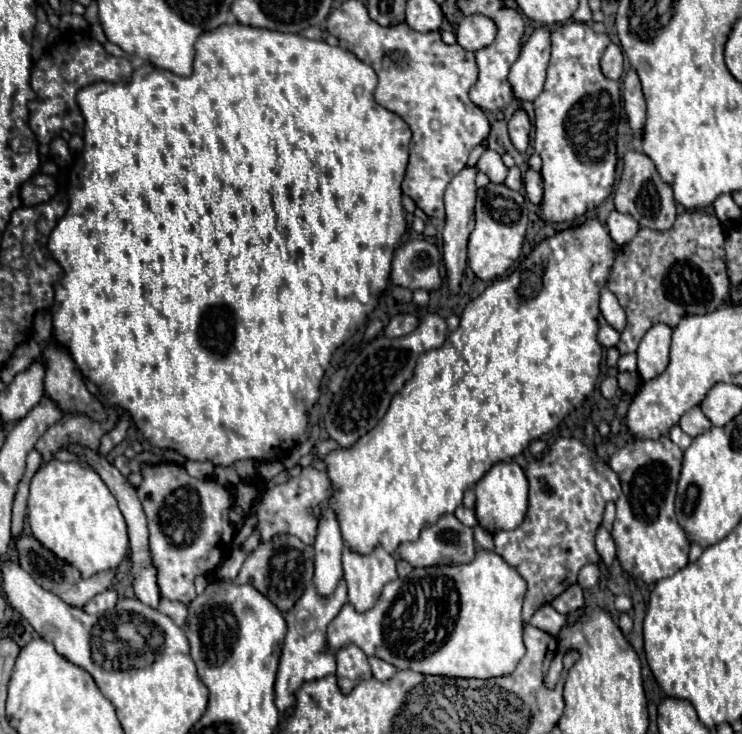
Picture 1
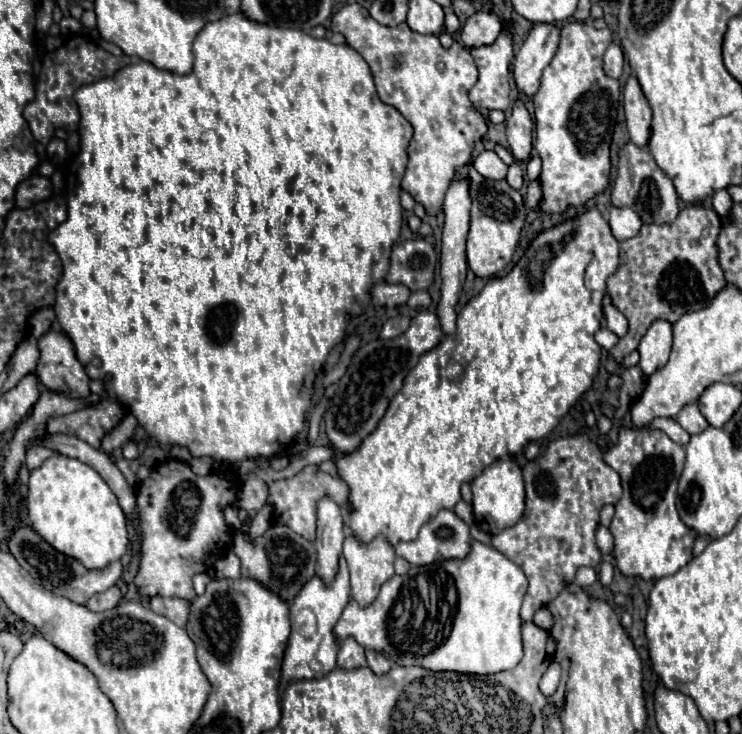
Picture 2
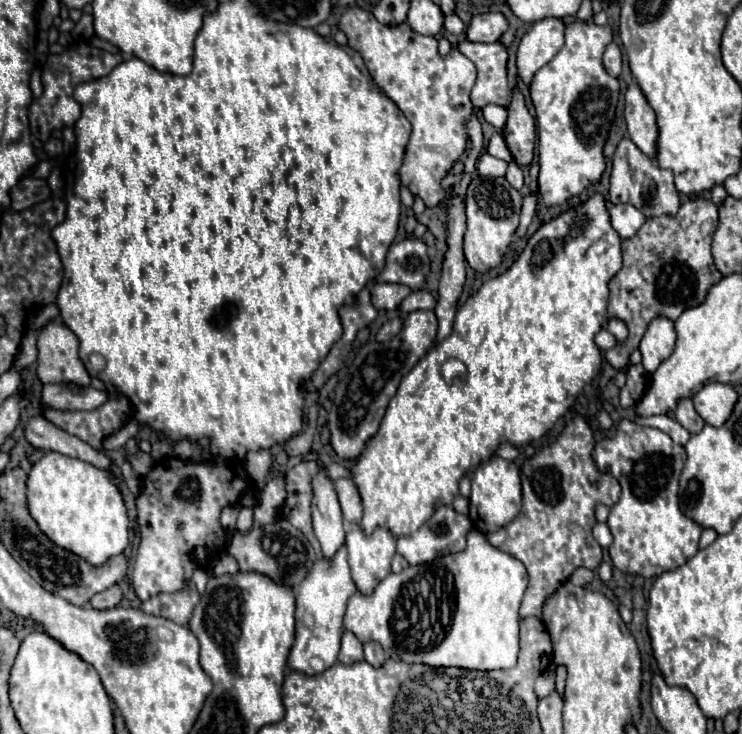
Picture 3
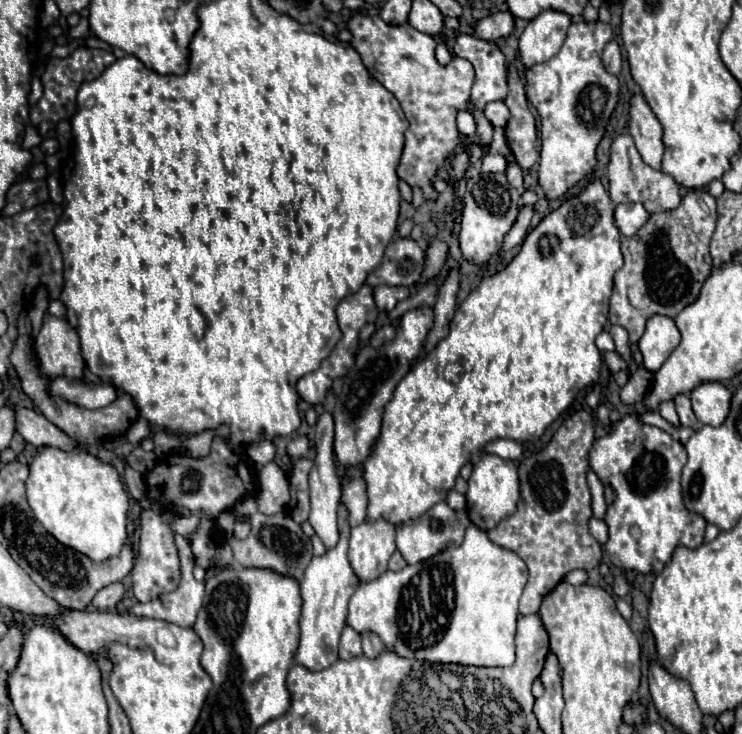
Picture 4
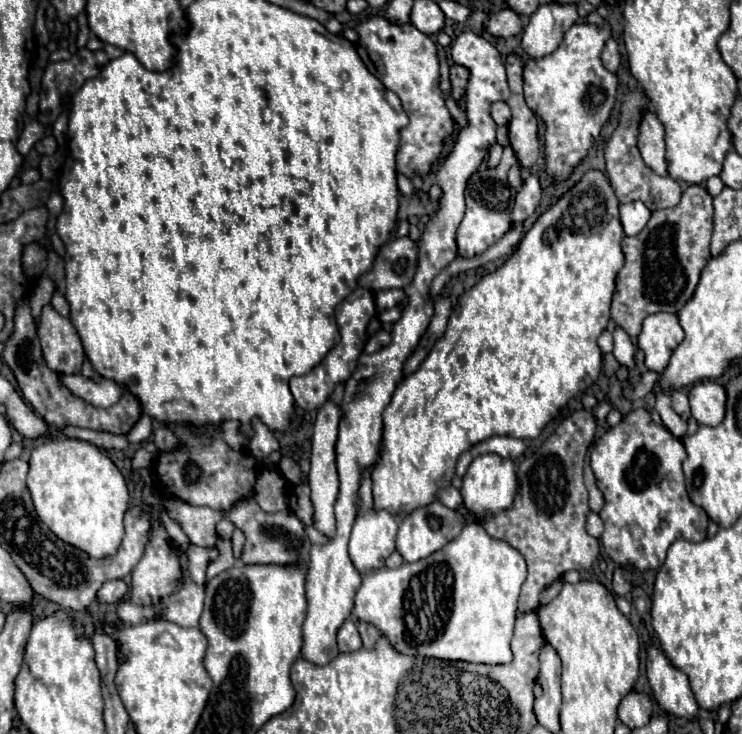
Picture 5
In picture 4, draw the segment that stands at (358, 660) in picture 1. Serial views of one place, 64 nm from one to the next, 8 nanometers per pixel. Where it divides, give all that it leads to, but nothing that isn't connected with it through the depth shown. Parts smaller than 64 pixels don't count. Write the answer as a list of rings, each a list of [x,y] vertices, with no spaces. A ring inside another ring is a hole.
[[[346,626],[340,636],[340,660],[352,660],[356,656],[362,656],[360,634]]]

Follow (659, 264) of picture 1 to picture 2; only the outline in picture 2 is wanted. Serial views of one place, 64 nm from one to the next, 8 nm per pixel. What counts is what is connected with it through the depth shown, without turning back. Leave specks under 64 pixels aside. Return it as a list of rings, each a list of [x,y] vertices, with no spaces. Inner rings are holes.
[[[690,204],[680,210],[678,218],[672,224],[662,224],[662,226],[644,224],[634,238],[620,242],[620,266],[608,278],[608,294],[612,298],[612,304],[628,318],[628,332],[610,350],[616,362],[622,362],[624,356],[628,356],[638,348],[638,342],[642,340],[644,332],[654,320],[668,320],[670,324],[674,324],[682,314],[696,312],[710,306],[714,296],[724,290],[726,278],[718,262],[718,244],[716,244],[720,228],[722,228],[722,220],[714,212],[714,208],[702,204]]]

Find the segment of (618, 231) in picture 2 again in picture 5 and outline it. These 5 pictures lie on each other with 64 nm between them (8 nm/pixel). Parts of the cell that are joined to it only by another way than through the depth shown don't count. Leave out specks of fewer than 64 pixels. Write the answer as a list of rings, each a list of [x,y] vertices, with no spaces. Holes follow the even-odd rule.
[[[640,200],[620,204],[620,222],[626,236],[636,236],[644,228],[648,218],[650,218],[650,210]]]

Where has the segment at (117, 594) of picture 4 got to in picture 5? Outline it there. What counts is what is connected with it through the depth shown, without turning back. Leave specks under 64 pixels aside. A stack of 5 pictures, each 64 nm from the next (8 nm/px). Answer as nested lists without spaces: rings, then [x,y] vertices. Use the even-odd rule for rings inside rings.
[[[110,580],[98,590],[98,602],[100,604],[116,604],[126,594],[126,590],[128,590],[128,586],[124,584],[124,580]]]

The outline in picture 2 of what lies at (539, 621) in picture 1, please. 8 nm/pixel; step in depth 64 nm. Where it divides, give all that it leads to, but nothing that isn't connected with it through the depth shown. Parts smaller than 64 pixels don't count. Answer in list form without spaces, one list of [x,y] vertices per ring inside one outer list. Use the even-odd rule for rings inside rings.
[[[546,606],[540,608],[540,610],[534,614],[534,624],[540,626],[540,628],[544,628],[544,630],[552,630],[554,622],[556,622],[556,618],[554,618],[554,614],[552,614]]]

